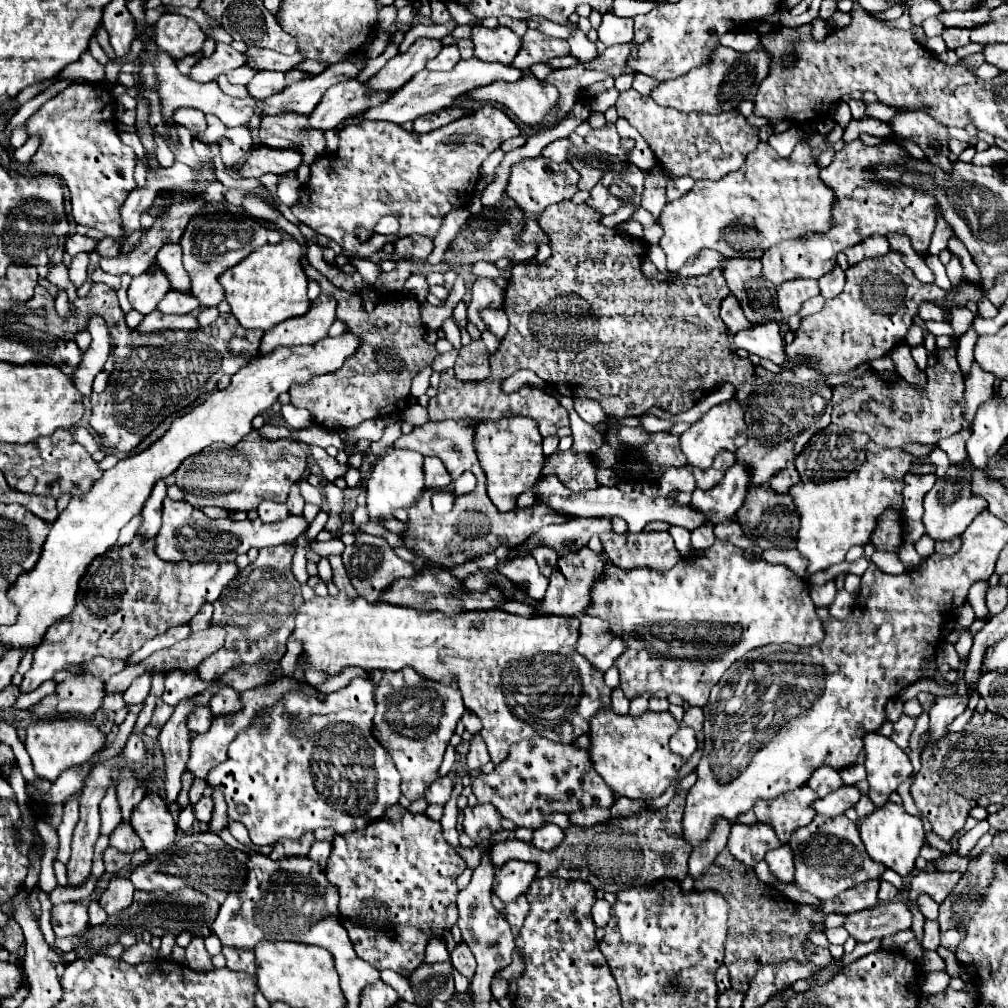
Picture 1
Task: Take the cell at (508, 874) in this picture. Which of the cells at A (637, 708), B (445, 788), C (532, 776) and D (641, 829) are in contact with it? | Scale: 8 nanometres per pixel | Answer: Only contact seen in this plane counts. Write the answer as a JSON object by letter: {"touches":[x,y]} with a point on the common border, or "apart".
{"A":"apart","B":"apart","C":"apart","D":{"touches":[520,860]}}

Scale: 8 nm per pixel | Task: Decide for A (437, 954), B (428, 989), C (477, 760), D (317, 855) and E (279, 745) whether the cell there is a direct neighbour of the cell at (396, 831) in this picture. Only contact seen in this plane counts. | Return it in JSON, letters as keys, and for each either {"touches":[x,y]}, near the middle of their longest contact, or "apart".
{"A":{"touches":[427,944]},"B":{"touches":[414,968]},"C":"apart","D":{"touches":[328,855]},"E":{"touches":[367,824]}}

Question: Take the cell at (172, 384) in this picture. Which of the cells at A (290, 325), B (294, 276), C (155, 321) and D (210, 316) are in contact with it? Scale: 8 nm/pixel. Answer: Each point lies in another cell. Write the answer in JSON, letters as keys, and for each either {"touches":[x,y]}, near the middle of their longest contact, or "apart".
{"A":{"touches":[258,346]},"B":{"touches":[243,326]},"C":{"touches":[164,331]},"D":{"touches":[212,323]}}

